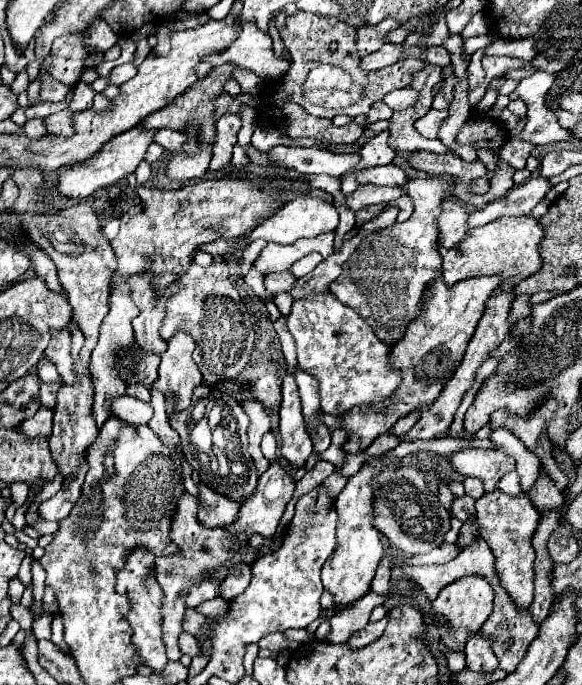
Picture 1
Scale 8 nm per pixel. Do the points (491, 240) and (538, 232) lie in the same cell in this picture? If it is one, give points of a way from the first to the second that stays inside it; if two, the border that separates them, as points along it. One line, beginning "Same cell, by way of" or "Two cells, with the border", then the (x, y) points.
Same cell, by way of (526, 238)

